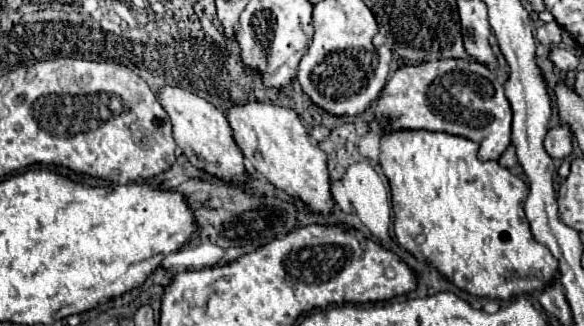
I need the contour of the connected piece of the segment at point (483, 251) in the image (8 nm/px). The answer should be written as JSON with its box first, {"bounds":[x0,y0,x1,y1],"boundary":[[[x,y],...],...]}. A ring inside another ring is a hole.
{"bounds":[379,130,557,300],"boundary":[[[395,130],[381,136],[379,163],[391,188],[395,212],[393,230],[397,242],[417,258],[441,270],[453,284],[473,296],[509,300],[521,292],[545,288],[545,284],[557,278],[557,260],[547,246],[537,244],[531,236],[523,212],[529,188],[499,162],[481,162],[477,150],[477,142],[447,132]],[[531,280],[539,280],[541,286],[531,286]]]}

